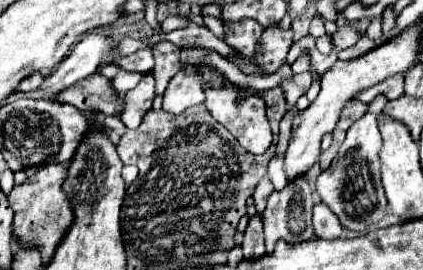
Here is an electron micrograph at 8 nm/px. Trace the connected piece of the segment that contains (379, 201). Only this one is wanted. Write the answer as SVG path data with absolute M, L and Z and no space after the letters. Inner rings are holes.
M380 93L368 105L368 111L356 123L352 123L352 129L348 129L346 139L336 155L338 159L332 163L330 169L322 171L316 179L316 193L320 195L320 201L326 203L332 213L338 215L338 219L346 229L352 229L358 233L368 231L386 215L386 197L380 183L380 155L378 155L382 149L378 119L382 115L386 101L388 101L386 95ZM334 165L342 165L342 167L334 169Z

